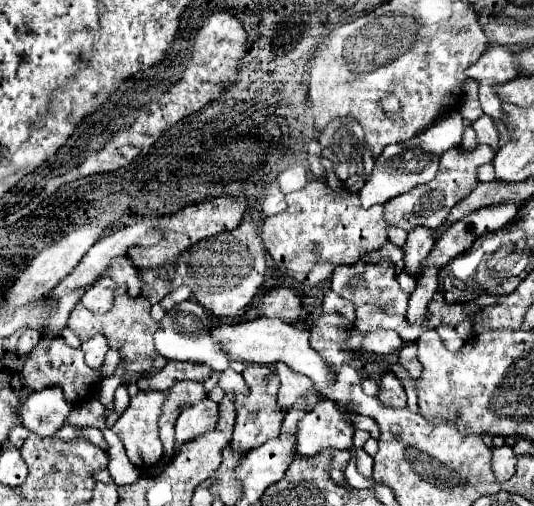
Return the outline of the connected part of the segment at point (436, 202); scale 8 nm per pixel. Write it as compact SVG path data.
M479 144L471 152L465 152L461 148L449 150L447 154L441 156L439 174L435 176L435 180L431 180L429 184L419 184L413 190L409 190L407 194L401 194L397 198L391 198L385 204L385 210L387 210L387 216L385 218L389 218L389 224L391 226L399 226L399 228L403 228L407 232L411 232L415 226L425 226L429 230L437 230L445 222L445 218L449 216L451 208L463 196L471 194L471 190L477 186L477 180L475 180L477 168L481 164L491 162L493 156L495 156L495 152L489 146L485 146L485 144Z

